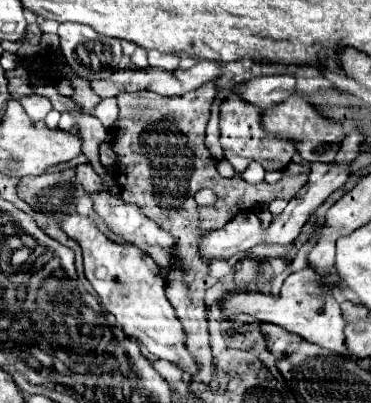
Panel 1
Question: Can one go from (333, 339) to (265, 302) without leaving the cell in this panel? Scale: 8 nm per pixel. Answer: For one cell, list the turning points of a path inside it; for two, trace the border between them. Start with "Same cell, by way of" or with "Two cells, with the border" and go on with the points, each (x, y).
Same cell, by way of (325, 331)

